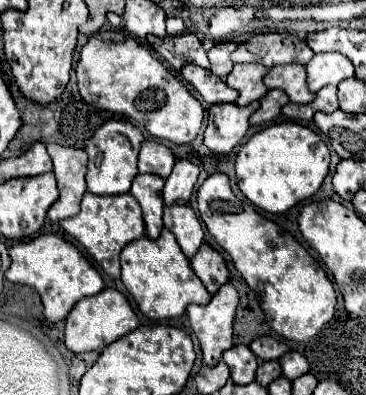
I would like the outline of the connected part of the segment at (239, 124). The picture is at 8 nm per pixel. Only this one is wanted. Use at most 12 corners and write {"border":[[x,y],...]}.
{"border":[[249,107],[209,109],[205,145],[231,153],[249,129]]}

